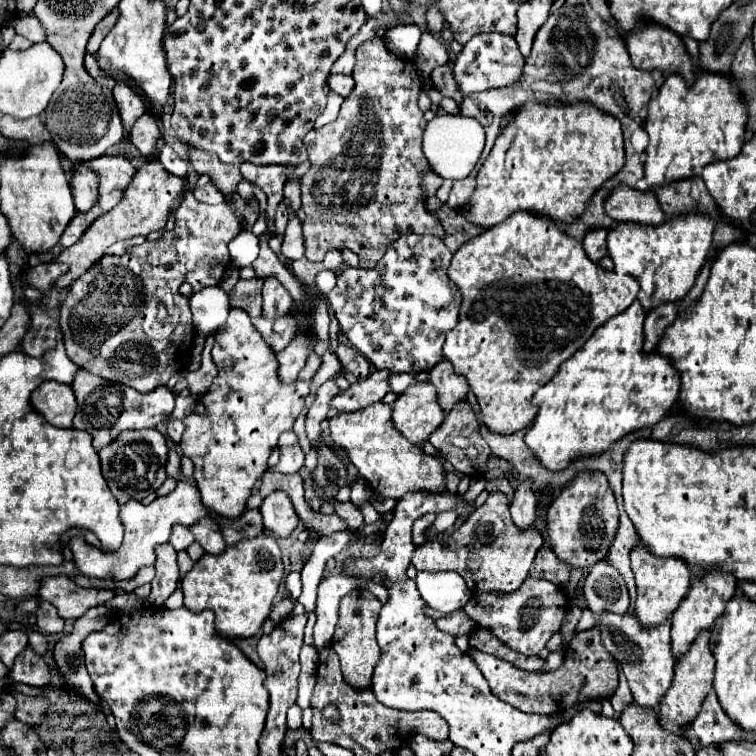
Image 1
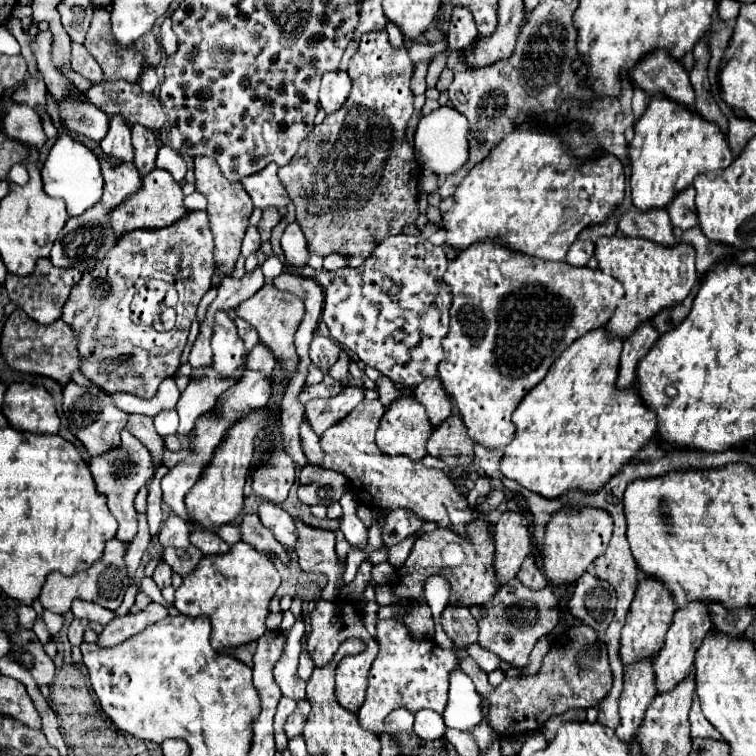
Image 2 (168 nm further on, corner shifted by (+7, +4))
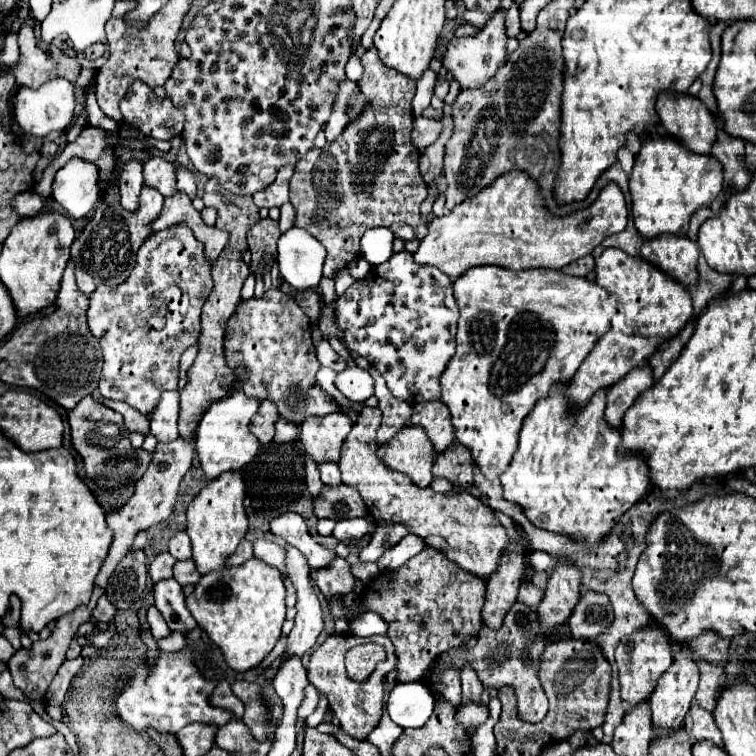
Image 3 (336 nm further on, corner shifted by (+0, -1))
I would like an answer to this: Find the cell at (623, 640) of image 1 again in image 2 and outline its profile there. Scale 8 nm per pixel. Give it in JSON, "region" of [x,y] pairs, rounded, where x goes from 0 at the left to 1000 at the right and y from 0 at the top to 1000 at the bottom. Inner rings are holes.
{"region":[[[847,872],[825,882],[825,914],[820,922],[820,959],[815,962],[817,978],[828,983],[841,972],[857,933],[868,922],[865,901],[865,874]]]}

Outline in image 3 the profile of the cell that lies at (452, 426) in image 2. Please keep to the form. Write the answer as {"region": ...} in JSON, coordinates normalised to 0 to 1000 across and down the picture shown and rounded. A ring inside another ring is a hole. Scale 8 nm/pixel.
{"region":[[[597,587],[591,598],[583,598],[573,614],[573,630],[594,635],[602,646],[615,646],[626,635],[623,598],[610,587]]]}

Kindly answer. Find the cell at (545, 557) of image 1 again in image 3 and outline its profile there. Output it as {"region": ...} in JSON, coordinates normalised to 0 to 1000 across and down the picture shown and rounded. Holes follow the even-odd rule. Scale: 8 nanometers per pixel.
{"region":[[[702,770],[689,772],[689,778],[687,778],[687,788],[684,788],[687,796],[692,796],[692,799],[697,799],[697,802],[710,802],[716,791],[718,791],[718,780],[716,780],[716,778],[705,775]]]}

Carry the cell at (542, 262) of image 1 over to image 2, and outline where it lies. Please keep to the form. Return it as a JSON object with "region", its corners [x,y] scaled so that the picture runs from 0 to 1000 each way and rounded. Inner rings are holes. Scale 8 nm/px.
{"region":[[[661,316],[632,319],[608,332],[606,340],[595,345],[587,372],[598,382],[598,409],[595,438],[585,451],[590,470],[579,483],[579,493],[590,517],[603,528],[606,546],[611,549],[624,583],[643,591],[667,591],[680,581],[683,562],[675,552],[693,522],[722,499],[728,483],[757,451],[775,438],[802,430],[815,411],[817,398],[825,393],[825,380],[812,366],[802,366],[778,353],[759,353],[746,345],[730,348],[698,340],[677,332],[661,321]]]}

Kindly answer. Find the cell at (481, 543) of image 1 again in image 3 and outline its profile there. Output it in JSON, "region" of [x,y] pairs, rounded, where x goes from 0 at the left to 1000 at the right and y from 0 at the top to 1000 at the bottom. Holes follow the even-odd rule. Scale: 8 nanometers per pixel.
{"region":[[[560,725],[525,754],[501,757],[496,767],[483,772],[475,788],[475,807],[464,807],[446,794],[435,796],[435,807],[440,820],[454,815],[459,823],[470,820],[480,810],[501,812],[515,828],[512,841],[520,847],[528,870],[525,902],[544,902],[562,897],[581,862],[589,862],[599,854],[612,854],[620,849],[620,844],[634,839],[639,794],[639,767],[628,767],[628,762],[602,751],[602,746],[586,735],[586,730]]]}

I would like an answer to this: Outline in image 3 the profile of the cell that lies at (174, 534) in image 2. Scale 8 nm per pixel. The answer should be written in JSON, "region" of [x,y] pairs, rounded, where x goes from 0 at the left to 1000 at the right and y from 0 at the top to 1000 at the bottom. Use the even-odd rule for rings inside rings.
{"region":[[[234,704],[224,717],[224,733],[231,741],[250,741],[253,738],[253,717],[245,704]]]}

